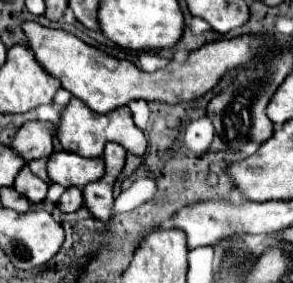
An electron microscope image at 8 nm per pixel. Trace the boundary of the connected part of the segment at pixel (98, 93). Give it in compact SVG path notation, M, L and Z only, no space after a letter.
M23 22L21 30L27 36L27 46L33 50L35 60L45 68L45 72L59 78L65 90L69 90L73 96L77 96L81 102L85 102L97 114L107 114L109 110L115 110L115 108L125 106L131 100L139 100L139 98L161 100L161 102L169 102L169 104L195 100L195 98L203 96L205 92L209 92L213 86L217 86L217 82L221 80L221 76L225 72L241 68L257 56L257 52L249 48L249 40L257 38L261 42L261 46L265 42L271 42L269 36L237 36L231 40L211 42L211 44L205 44L203 48L199 48L199 50L205 50L205 60L201 58L203 52L193 50L185 62L171 60L165 68L149 74L149 72L139 70L129 60L117 60L97 48L87 46L85 42L81 42L79 38L75 38L69 32L45 28L39 22Z

